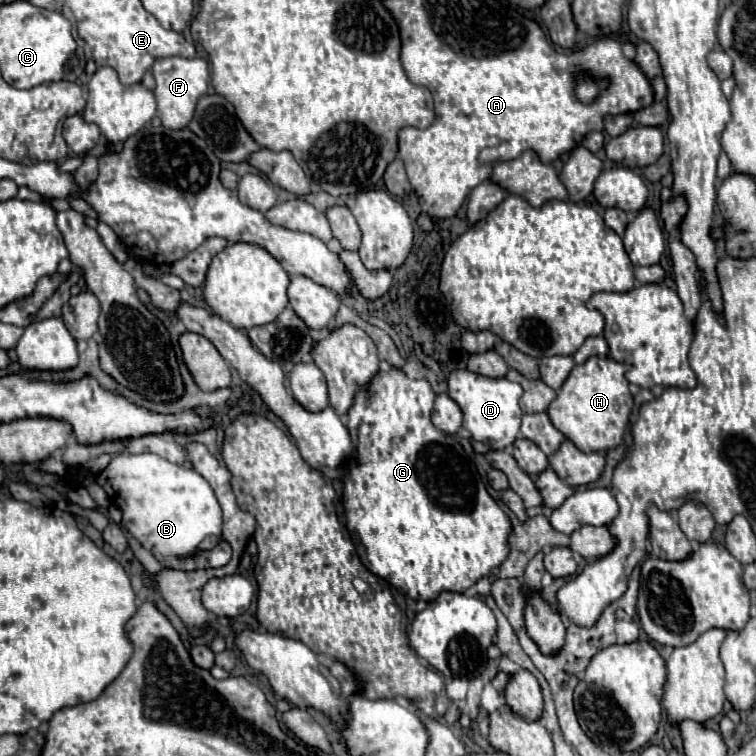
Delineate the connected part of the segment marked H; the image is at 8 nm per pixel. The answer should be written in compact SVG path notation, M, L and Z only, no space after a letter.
M592 356L583 365L575 365L571 369L567 381L551 401L547 415L553 425L577 445L577 449L591 453L607 451L621 443L631 407L633 397L629 393L629 381L625 379L625 365L610 357Z

